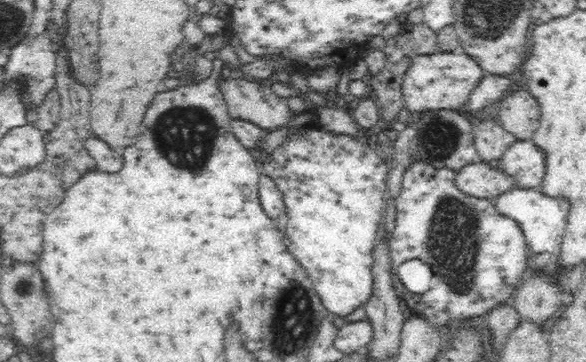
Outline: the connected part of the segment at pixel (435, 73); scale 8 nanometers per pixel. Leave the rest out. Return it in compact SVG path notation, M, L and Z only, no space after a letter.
M465 52L414 56L401 84L404 107L415 116L439 109L460 110L484 75L482 66Z

